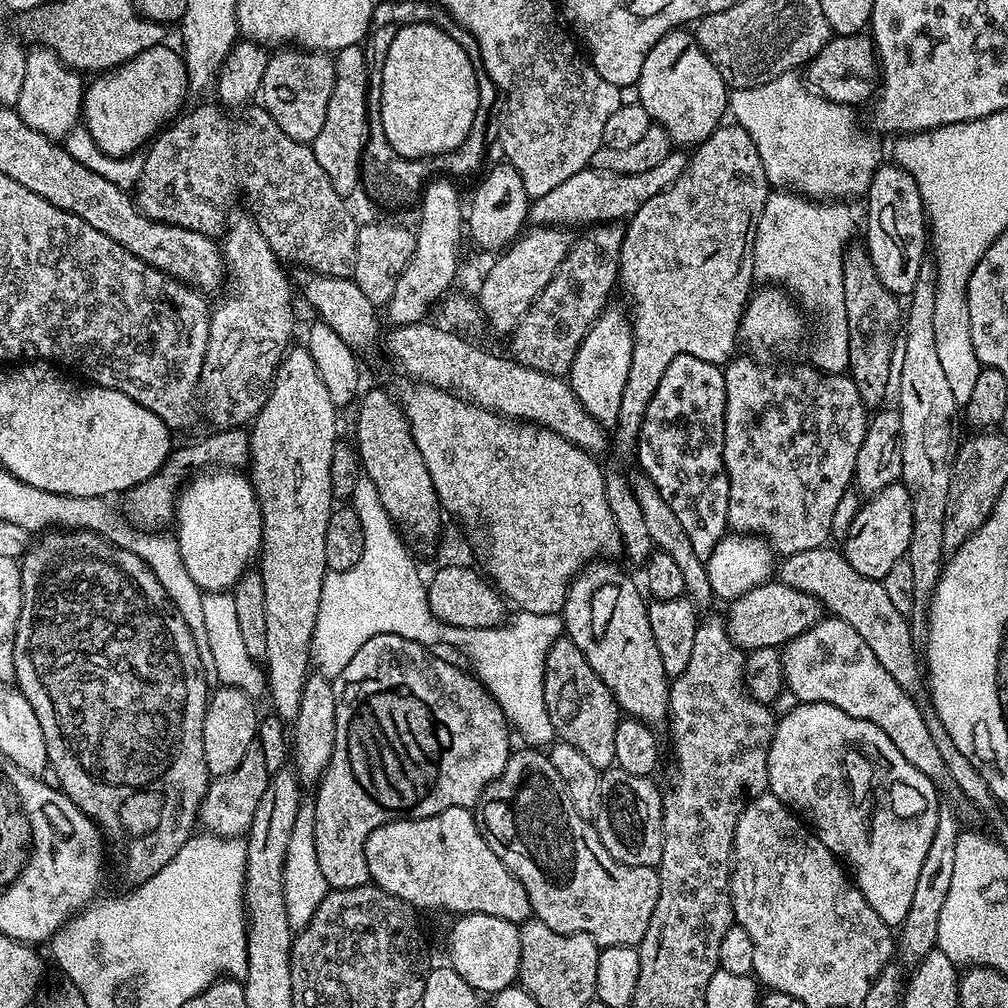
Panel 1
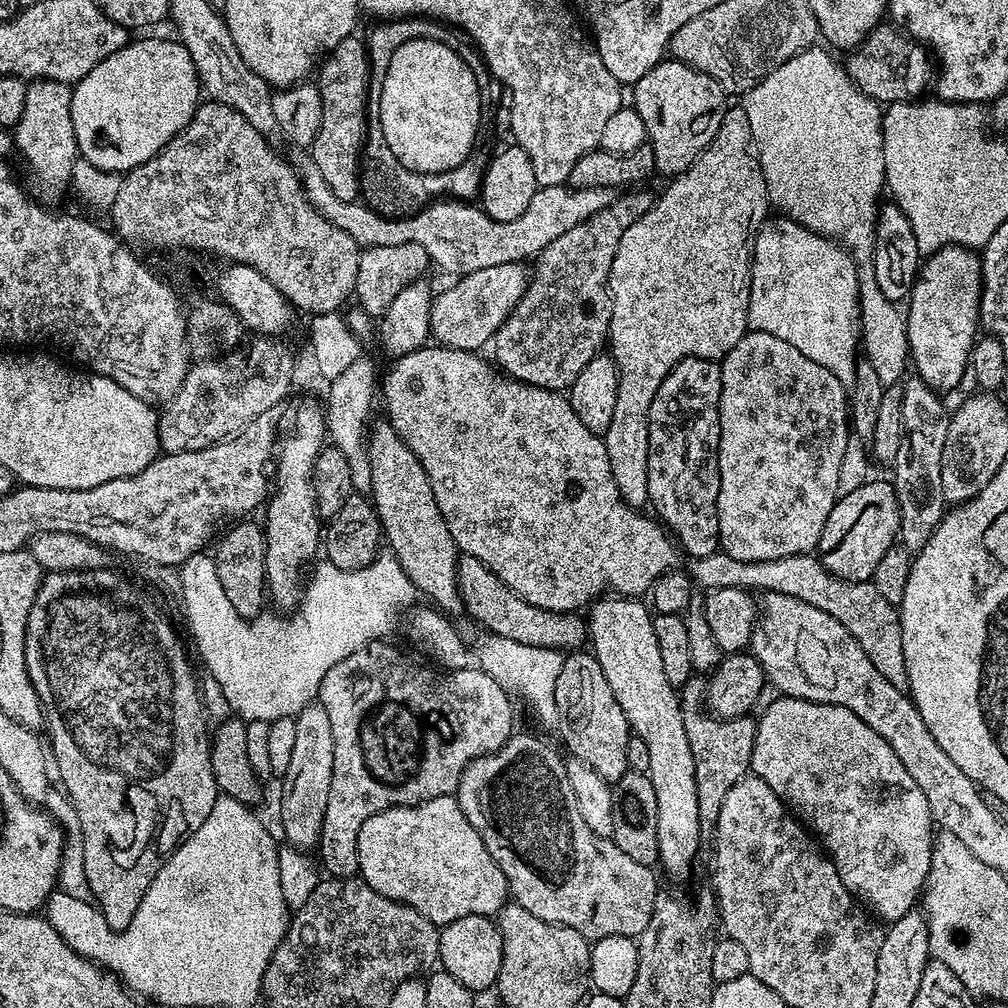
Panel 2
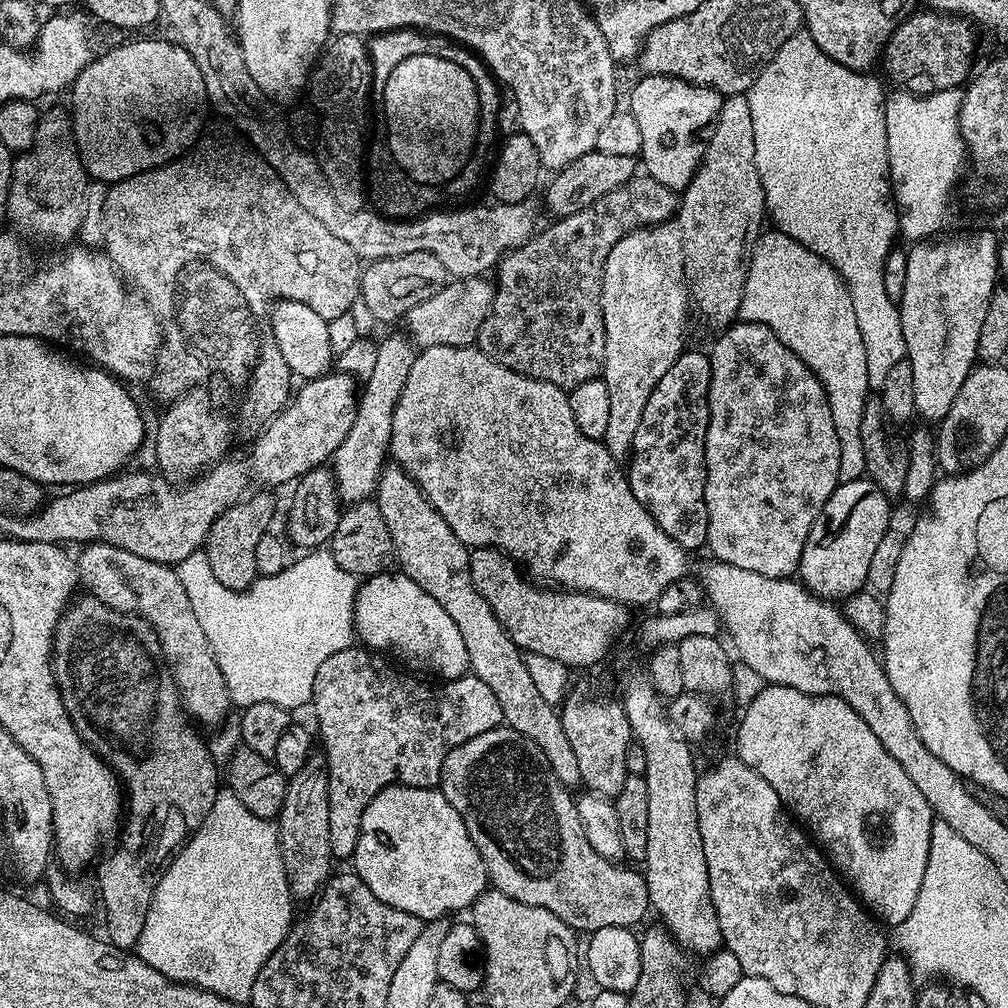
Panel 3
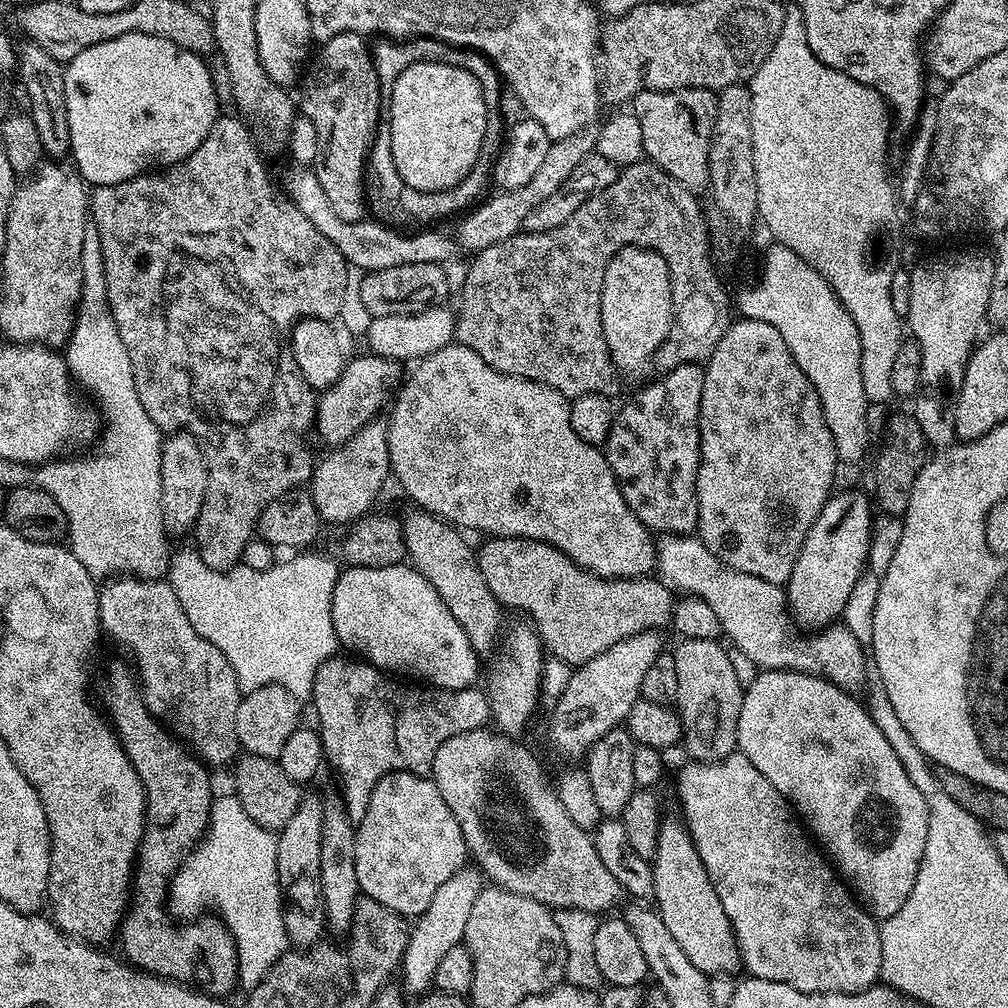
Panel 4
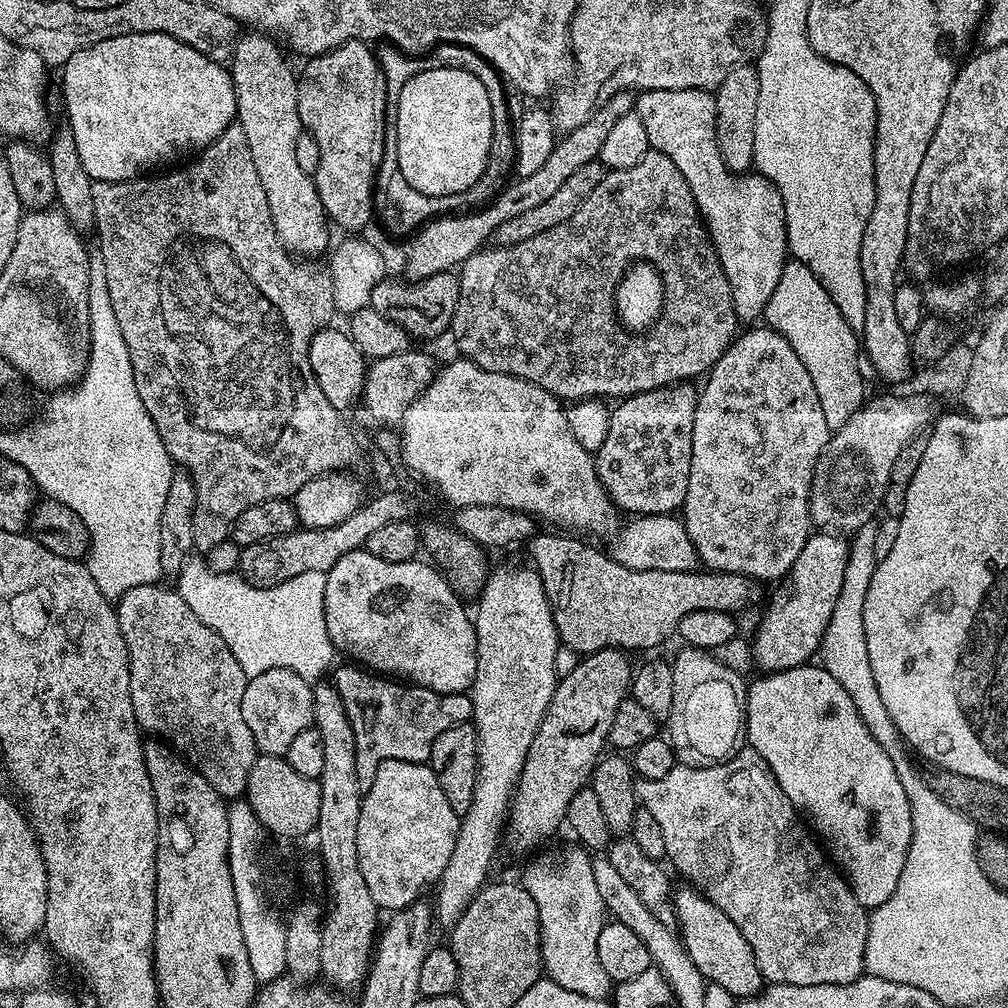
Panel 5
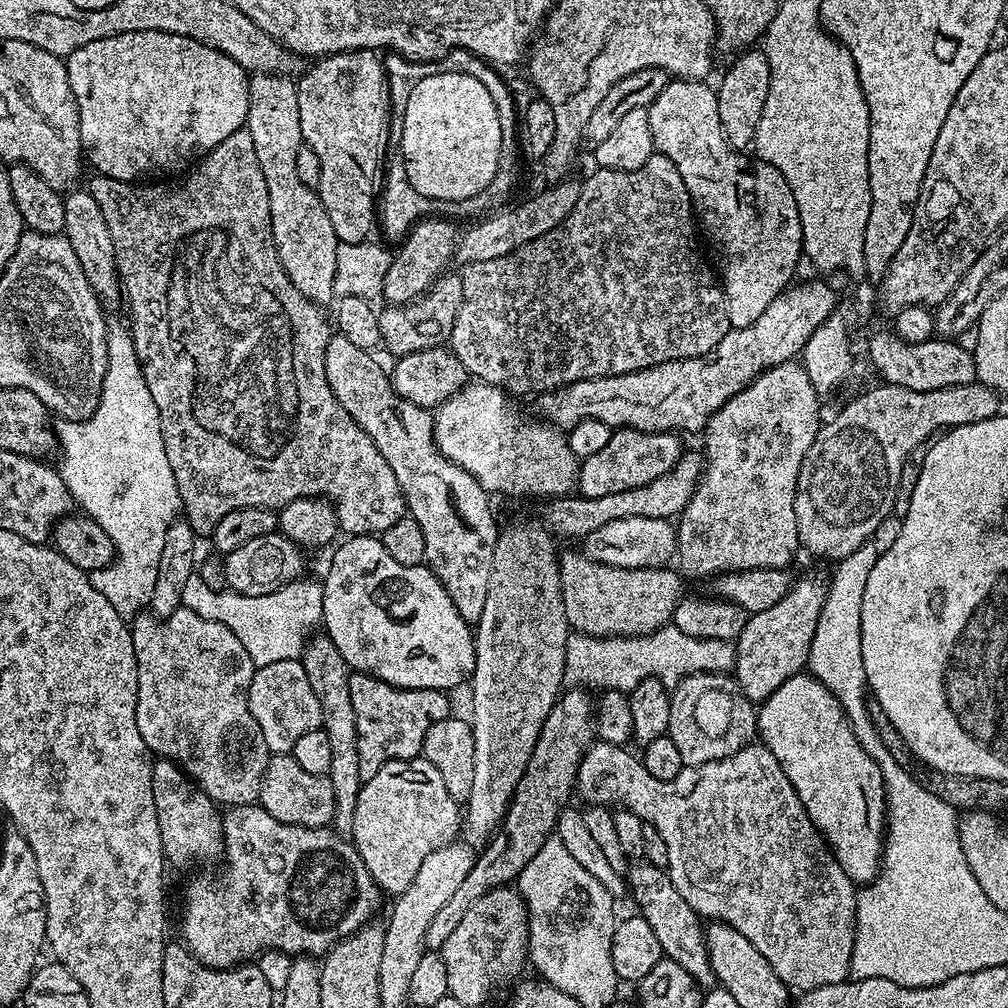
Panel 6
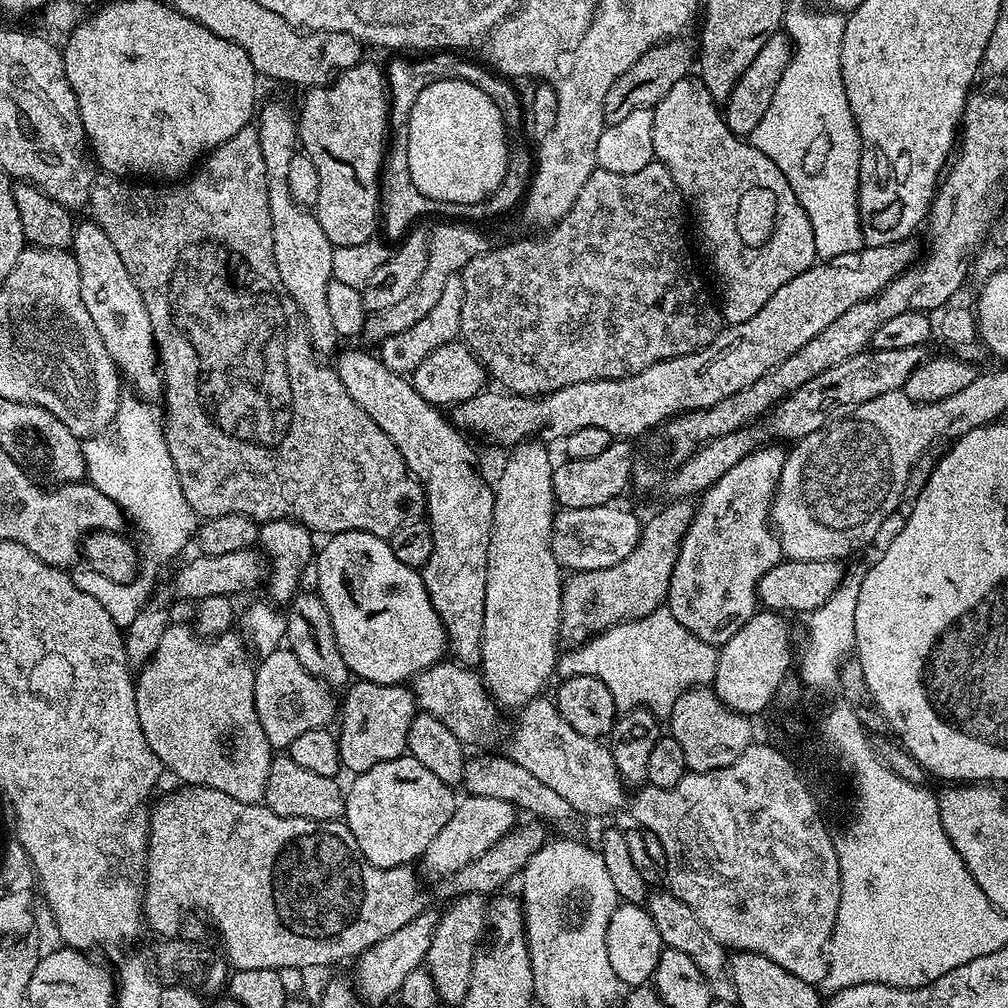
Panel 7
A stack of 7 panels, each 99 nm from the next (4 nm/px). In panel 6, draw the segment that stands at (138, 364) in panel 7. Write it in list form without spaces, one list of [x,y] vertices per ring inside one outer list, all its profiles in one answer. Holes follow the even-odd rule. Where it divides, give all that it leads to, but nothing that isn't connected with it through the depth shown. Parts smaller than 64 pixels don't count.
[[[80,186],[64,196],[64,214],[66,222],[62,234],[70,246],[74,246],[74,254],[78,254],[78,262],[82,262],[82,274],[86,274],[86,282],[90,282],[94,294],[105,305],[119,305],[122,300],[122,281],[116,269],[114,242],[110,242],[110,230],[106,226],[106,218],[102,218],[102,206],[94,202],[87,187]]]

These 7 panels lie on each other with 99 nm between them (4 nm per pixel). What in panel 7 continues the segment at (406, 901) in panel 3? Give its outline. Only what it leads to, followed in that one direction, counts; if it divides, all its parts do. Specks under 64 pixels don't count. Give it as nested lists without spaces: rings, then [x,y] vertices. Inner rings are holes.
[[[407,754],[390,762],[378,762],[378,766],[370,766],[370,770],[353,775],[351,780],[352,785],[346,788],[343,819],[354,834],[362,854],[366,854],[368,861],[379,868],[402,868],[419,861],[426,846],[434,842],[434,834],[450,822],[450,814],[454,814],[458,803],[458,796],[452,793],[455,791],[444,784],[442,778],[426,770],[422,762]]]

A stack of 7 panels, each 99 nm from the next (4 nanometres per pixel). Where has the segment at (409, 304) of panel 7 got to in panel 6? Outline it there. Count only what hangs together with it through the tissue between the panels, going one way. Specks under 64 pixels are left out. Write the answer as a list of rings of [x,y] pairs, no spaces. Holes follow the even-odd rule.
[[[565,178],[553,183],[545,192],[540,192],[537,196],[522,201],[521,204],[514,205],[513,203],[511,206],[505,206],[495,214],[473,223],[469,227],[472,229],[465,236],[463,233],[459,237],[454,253],[455,263],[458,262],[457,265],[463,266],[474,262],[489,261],[500,255],[510,254],[516,248],[542,238],[542,234],[550,234],[550,230],[557,228],[570,214],[570,210],[578,206],[581,181],[572,179]]]

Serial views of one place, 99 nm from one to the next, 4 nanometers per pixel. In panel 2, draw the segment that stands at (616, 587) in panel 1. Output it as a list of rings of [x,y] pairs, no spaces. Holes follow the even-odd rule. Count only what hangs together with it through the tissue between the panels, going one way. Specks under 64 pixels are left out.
[[[608,594],[597,599],[587,612],[586,636],[590,644],[592,640],[590,651],[598,666],[602,666],[602,674],[606,674],[606,682],[610,682],[614,698],[618,706],[622,706],[622,714],[626,714],[629,729],[635,736],[642,738],[642,742],[646,742],[646,750],[650,754],[652,764],[648,767],[647,774],[650,786],[654,786],[654,799],[658,801],[659,867],[664,867],[665,874],[674,883],[680,884],[692,876],[692,867],[695,866],[696,855],[700,852],[702,827],[698,786],[694,778],[694,754],[690,754],[690,742],[686,738],[681,693],[674,686],[670,686],[670,681],[666,678],[662,667],[662,654],[658,651],[658,638],[654,638],[653,613],[643,599]]]

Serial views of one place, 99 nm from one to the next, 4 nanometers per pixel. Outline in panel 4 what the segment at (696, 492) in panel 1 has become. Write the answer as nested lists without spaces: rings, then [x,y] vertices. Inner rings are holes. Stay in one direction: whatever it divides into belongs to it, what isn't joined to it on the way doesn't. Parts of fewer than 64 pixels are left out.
[[[683,364],[663,373],[653,384],[648,384],[624,409],[617,411],[607,444],[602,451],[614,470],[614,478],[626,498],[626,506],[634,510],[642,522],[656,534],[687,536],[697,531],[698,494],[696,479],[700,465],[700,403],[704,368],[698,364]]]

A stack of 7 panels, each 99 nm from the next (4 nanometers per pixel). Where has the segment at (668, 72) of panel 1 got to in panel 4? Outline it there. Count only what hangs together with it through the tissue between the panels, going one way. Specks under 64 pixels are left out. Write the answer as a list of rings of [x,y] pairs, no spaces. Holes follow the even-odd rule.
[[[679,88],[673,92],[642,90],[630,102],[631,111],[642,126],[645,157],[697,194],[708,187],[708,151],[712,145],[716,97],[711,88]]]

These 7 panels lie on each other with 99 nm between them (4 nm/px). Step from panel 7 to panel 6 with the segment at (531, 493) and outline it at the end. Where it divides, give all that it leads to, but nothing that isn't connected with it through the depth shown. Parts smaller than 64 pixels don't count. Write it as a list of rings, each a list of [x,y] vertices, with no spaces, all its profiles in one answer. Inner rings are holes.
[[[524,520],[521,524],[512,524],[508,529],[501,531],[496,537],[496,544],[492,547],[492,565],[490,566],[490,586],[486,590],[486,607],[482,610],[482,618],[474,625],[476,637],[476,661],[470,677],[472,684],[472,781],[470,782],[470,798],[462,812],[462,834],[470,842],[484,842],[491,837],[492,833],[500,826],[508,804],[516,793],[518,782],[526,770],[526,762],[530,762],[530,754],[534,754],[534,746],[538,742],[538,734],[544,725],[544,719],[550,714],[550,710],[556,704],[556,697],[562,691],[564,684],[564,663],[566,662],[566,642],[570,635],[566,610],[562,606],[562,586],[560,585],[560,566],[558,563],[558,547],[544,524],[535,520]]]

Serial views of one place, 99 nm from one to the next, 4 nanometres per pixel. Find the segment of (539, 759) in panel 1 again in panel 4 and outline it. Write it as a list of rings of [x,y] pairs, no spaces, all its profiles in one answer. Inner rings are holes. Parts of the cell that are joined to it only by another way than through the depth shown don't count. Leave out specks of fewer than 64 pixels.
[[[485,726],[446,738],[438,746],[438,754],[434,754],[430,778],[438,786],[438,794],[442,794],[442,802],[450,806],[450,814],[454,814],[462,830],[471,859],[495,887],[534,898],[553,910],[577,908],[593,914],[610,911],[622,897],[618,878],[602,866],[595,839],[566,814],[555,787],[548,785],[539,758],[520,742]]]

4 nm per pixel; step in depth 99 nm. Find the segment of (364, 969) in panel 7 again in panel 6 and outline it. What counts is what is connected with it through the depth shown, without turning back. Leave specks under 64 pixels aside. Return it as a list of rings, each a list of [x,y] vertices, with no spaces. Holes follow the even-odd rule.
[[[572,686],[556,697],[556,704],[544,719],[538,742],[534,746],[534,754],[530,754],[530,762],[526,762],[526,770],[499,828],[479,849],[474,866],[470,866],[470,874],[462,878],[462,883],[454,889],[454,894],[450,894],[450,899],[439,908],[438,914],[434,914],[430,926],[426,926],[425,949],[439,950],[446,938],[450,938],[454,926],[462,922],[466,910],[470,910],[470,906],[474,906],[478,898],[482,898],[490,890],[519,881],[530,858],[534,858],[534,854],[538,854],[538,850],[542,850],[542,846],[555,833],[556,820],[565,805],[571,801],[568,799],[574,796],[576,775],[584,751],[594,743],[594,700],[584,692],[587,691],[583,687]]]

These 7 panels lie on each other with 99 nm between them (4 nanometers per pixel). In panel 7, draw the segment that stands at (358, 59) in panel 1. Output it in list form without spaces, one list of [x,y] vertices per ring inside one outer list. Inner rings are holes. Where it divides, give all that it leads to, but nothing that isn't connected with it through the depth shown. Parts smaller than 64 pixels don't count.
[[[368,58],[336,73],[327,84],[312,86],[304,96],[304,105],[298,108],[298,140],[302,150],[318,170],[318,202],[314,205],[316,221],[322,226],[333,248],[358,246],[373,239],[378,232],[380,216],[380,174],[386,159],[386,141],[390,136],[388,114],[389,85],[383,67],[371,64]]]

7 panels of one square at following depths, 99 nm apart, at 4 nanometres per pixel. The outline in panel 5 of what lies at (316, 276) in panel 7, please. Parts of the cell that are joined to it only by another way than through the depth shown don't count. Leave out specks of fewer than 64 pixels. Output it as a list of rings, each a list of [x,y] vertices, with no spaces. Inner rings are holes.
[[[259,30],[245,33],[245,36],[244,33],[237,35],[230,61],[236,120],[246,133],[250,158],[254,158],[258,178],[262,178],[262,190],[266,190],[266,202],[278,242],[293,257],[323,257],[330,248],[330,221],[324,213],[322,198],[318,198],[315,179],[298,166],[298,138],[302,125],[298,114],[297,73],[292,73],[291,66],[280,53],[281,45],[271,35]]]

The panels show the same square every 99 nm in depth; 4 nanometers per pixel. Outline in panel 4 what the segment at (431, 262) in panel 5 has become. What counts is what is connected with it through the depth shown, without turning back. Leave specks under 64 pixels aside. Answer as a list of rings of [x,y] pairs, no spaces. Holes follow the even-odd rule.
[[[589,126],[578,130],[575,134],[570,134],[567,138],[553,140],[550,150],[546,150],[546,159],[542,161],[542,167],[534,173],[534,178],[530,178],[530,182],[526,182],[526,186],[518,186],[518,190],[509,192],[497,191],[495,193],[497,196],[489,195],[483,203],[473,207],[459,221],[459,223],[461,222],[460,240],[458,236],[459,247],[461,244],[468,254],[475,254],[486,250],[486,246],[494,246],[506,238],[517,235],[524,227],[526,214],[530,214],[530,210],[534,210],[534,206],[542,206],[542,202],[546,202],[546,198],[550,198],[550,194],[555,194],[564,185],[566,178],[570,178],[570,174],[574,174],[574,169],[587,156],[595,153],[599,133],[599,127]]]

